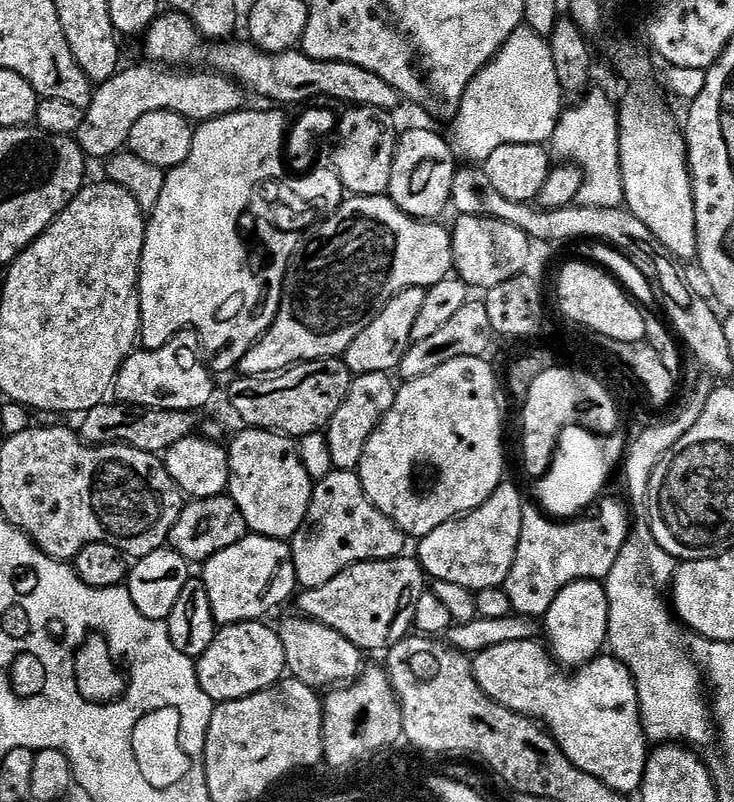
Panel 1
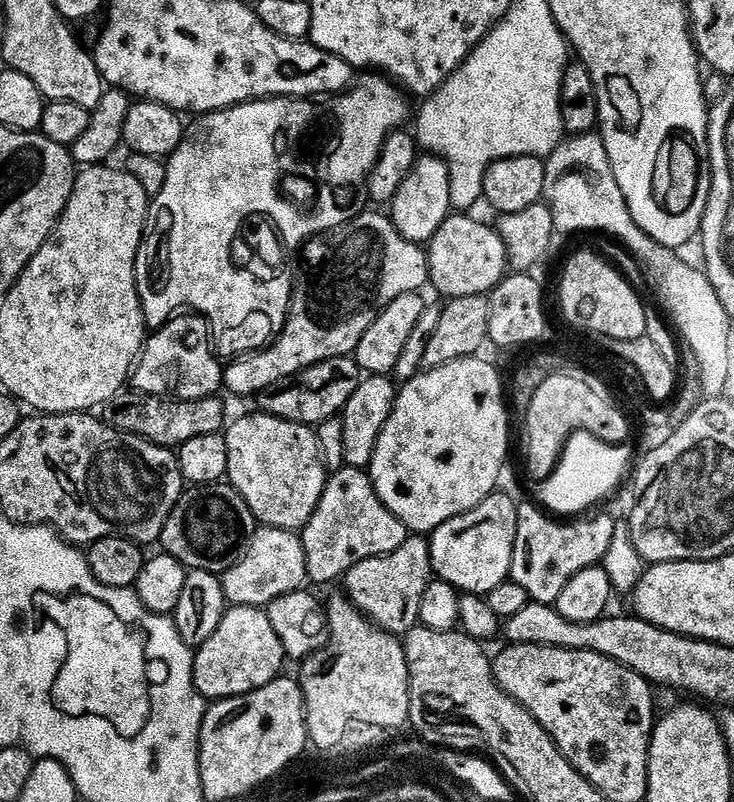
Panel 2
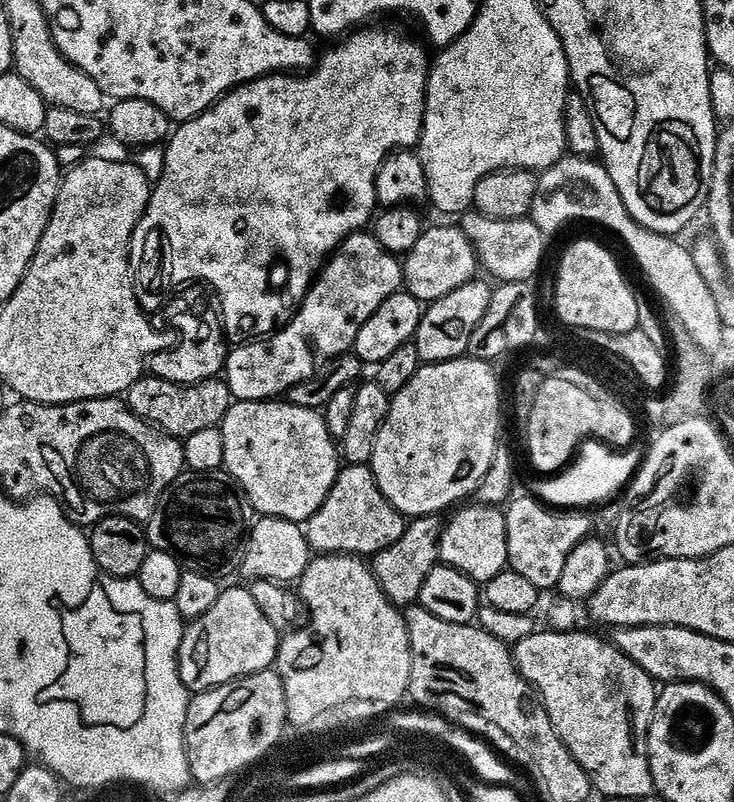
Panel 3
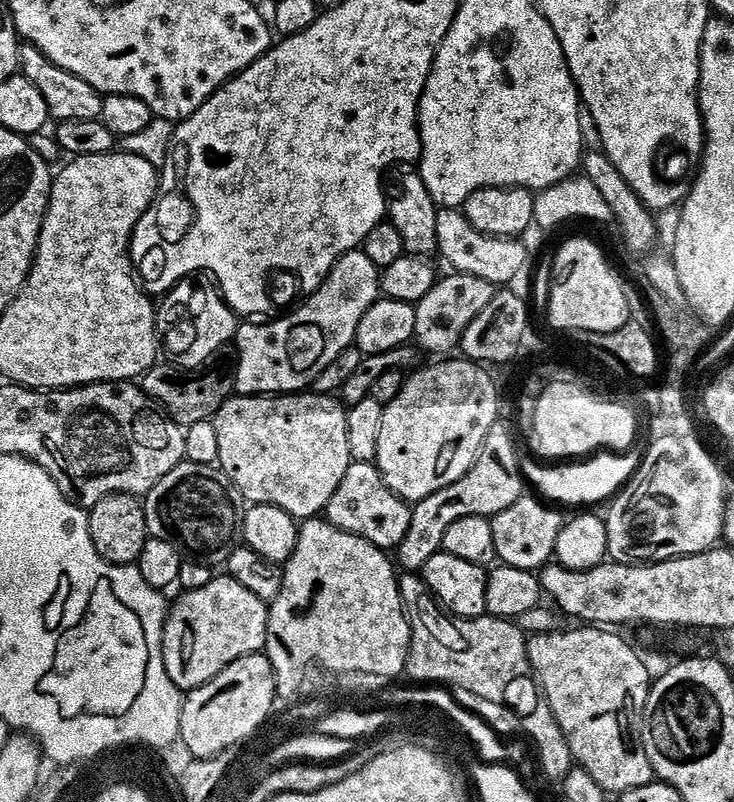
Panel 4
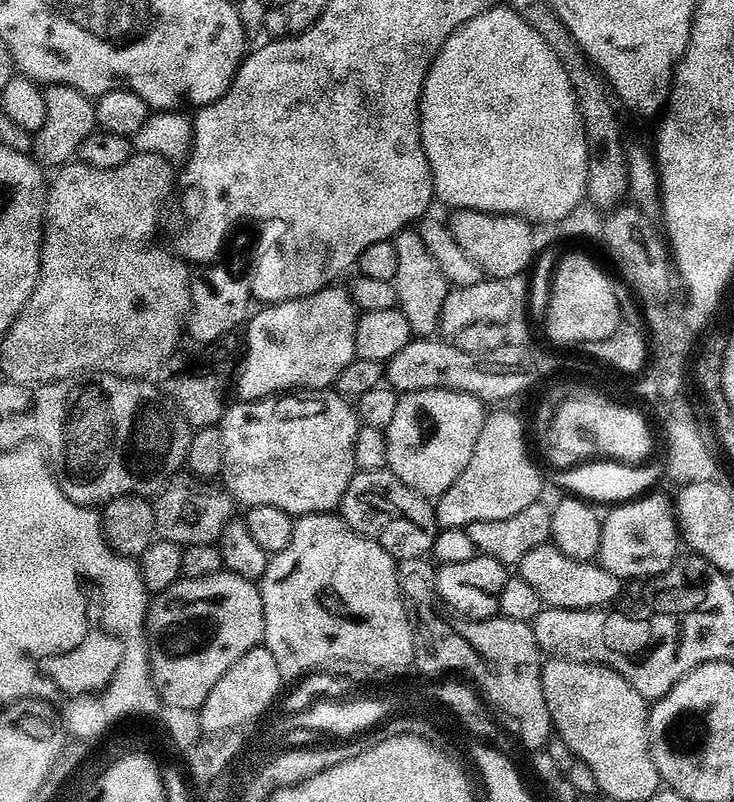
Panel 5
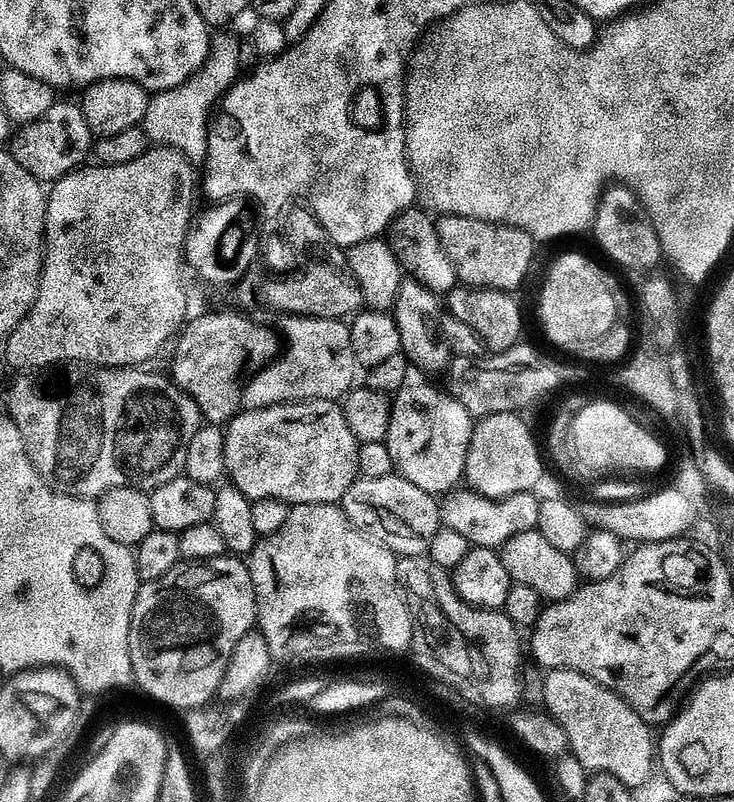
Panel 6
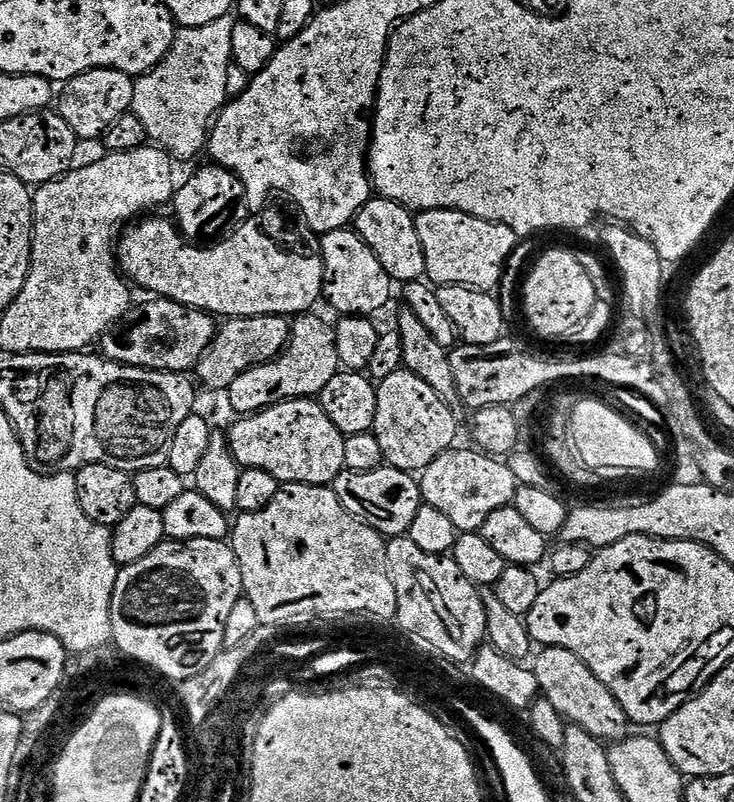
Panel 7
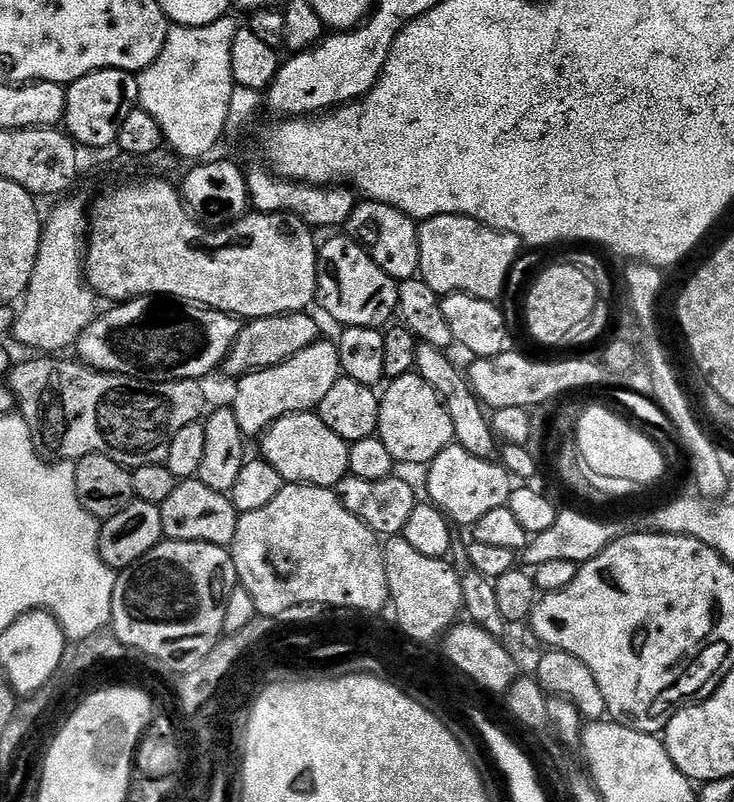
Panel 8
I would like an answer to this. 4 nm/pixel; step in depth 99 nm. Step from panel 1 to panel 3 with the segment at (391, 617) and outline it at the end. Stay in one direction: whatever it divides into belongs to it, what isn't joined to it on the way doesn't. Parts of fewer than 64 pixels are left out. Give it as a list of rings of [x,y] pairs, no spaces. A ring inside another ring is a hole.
[[[418,516],[405,527],[402,538],[386,550],[382,550],[371,561],[372,571],[389,600],[397,606],[411,606],[419,601],[422,594],[422,582],[430,575],[440,558],[440,534],[442,520],[440,516]]]

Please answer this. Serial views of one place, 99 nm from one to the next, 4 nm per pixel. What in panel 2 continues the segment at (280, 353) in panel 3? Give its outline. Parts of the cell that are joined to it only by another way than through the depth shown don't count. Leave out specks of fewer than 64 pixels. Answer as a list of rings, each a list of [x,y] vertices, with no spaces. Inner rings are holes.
[[[372,210],[376,212],[361,211],[359,215],[353,217],[352,220],[340,225],[337,228],[330,229],[320,233],[319,236],[313,236],[303,245],[302,260],[304,256],[304,273],[301,274],[300,280],[295,281],[294,287],[290,293],[288,302],[288,320],[284,323],[284,329],[280,331],[279,336],[272,341],[271,344],[254,352],[237,356],[225,367],[224,370],[224,388],[232,391],[236,396],[255,397],[256,393],[264,392],[270,386],[274,386],[274,382],[282,382],[282,378],[290,378],[294,374],[298,374],[302,370],[306,370],[310,366],[314,366],[318,362],[322,362],[326,358],[338,358],[339,356],[352,356],[355,353],[358,342],[362,338],[362,334],[366,334],[366,330],[370,330],[370,326],[374,322],[374,318],[378,318],[378,314],[386,306],[390,306],[390,302],[394,302],[394,298],[402,298],[402,294],[410,294],[411,292],[420,292],[423,284],[429,283],[428,279],[428,254],[421,245],[410,242],[406,238],[402,238],[402,234],[398,234],[398,230],[392,225],[391,215],[382,213],[380,210]]]

